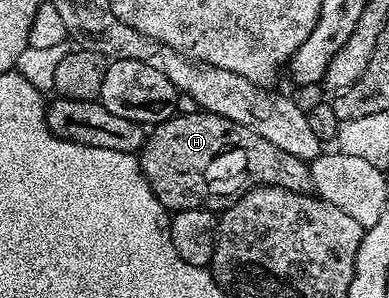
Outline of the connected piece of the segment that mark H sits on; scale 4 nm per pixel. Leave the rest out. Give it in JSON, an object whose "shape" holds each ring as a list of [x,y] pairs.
{"shape":[[[200,110],[195,114],[174,114],[170,120],[152,125],[139,149],[139,163],[155,198],[170,213],[208,205],[212,196],[233,198],[258,186],[313,192],[306,161],[271,146],[267,138],[239,122],[231,122],[231,118]]]}

